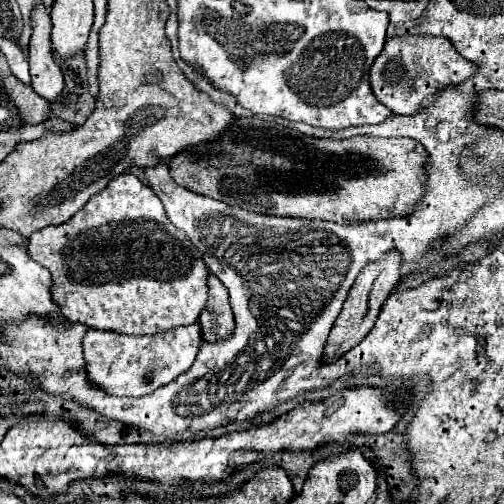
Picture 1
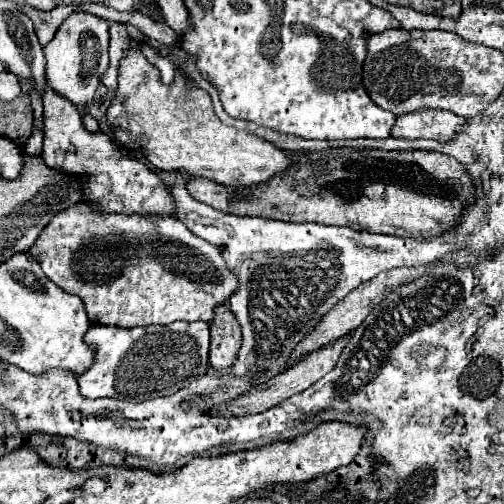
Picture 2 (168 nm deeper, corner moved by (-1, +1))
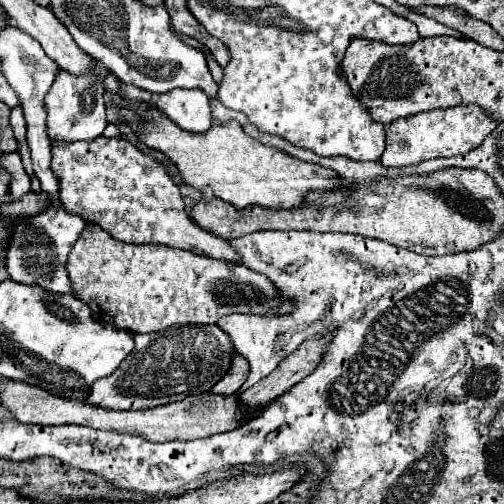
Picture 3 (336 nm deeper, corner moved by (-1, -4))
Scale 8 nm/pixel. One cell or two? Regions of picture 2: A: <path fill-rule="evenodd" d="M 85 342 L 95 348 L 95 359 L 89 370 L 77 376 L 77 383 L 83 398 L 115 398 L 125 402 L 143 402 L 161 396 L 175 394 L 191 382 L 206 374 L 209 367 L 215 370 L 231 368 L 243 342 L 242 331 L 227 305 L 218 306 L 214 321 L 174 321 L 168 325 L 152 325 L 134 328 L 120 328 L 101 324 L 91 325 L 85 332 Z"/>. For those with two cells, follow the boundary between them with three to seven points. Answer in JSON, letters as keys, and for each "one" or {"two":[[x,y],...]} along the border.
{"A":{"two":[[210,323],[208,347],[210,366]]}}

